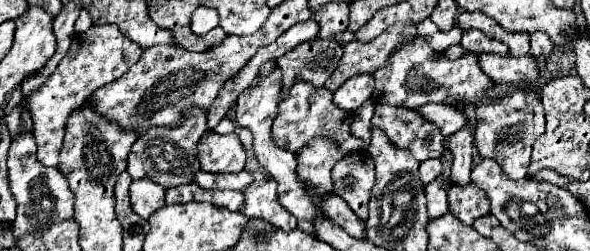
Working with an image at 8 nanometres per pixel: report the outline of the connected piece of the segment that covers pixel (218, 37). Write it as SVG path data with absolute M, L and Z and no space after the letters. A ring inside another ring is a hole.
M220 28L210 30L210 32L204 36L204 50L214 48L214 46L216 46L216 44L220 44L226 36L228 36L228 34L224 34L224 30L220 30Z

